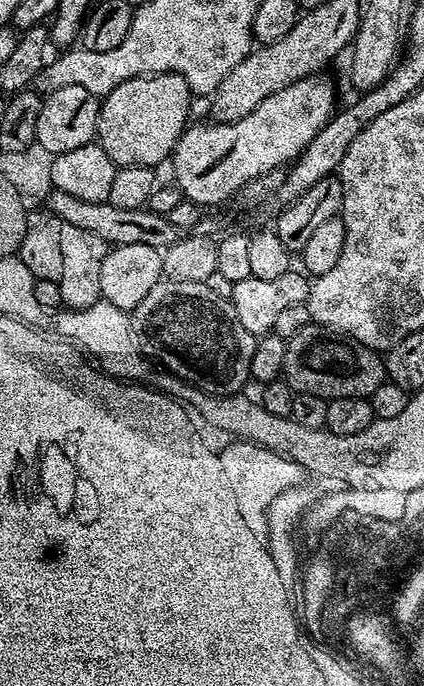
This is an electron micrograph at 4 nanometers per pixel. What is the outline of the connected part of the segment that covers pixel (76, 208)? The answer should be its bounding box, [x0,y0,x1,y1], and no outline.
[46,191,182,250]

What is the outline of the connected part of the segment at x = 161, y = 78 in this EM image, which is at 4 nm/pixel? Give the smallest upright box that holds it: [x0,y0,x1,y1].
[96,72,194,169]

